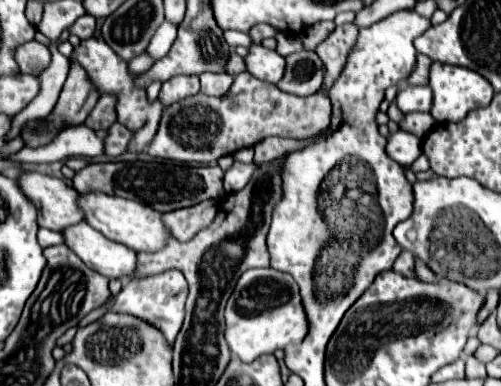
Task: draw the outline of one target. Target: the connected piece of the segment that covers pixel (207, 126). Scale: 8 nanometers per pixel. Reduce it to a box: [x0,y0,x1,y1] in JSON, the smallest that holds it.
[148,72,332,164]

